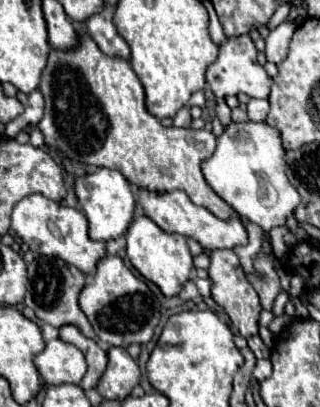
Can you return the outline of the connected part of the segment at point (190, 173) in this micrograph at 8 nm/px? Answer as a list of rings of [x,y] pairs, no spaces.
[[[79,31],[81,35],[81,43],[77,49],[73,51],[57,51],[51,49],[49,53],[49,61],[47,67],[43,69],[41,75],[41,93],[45,95],[45,115],[39,121],[39,129],[45,137],[45,143],[51,147],[61,149],[69,159],[79,161],[81,165],[89,167],[109,167],[109,169],[117,169],[125,175],[125,179],[129,183],[133,183],[135,187],[145,187],[149,191],[175,191],[181,189],[189,195],[189,199],[195,205],[201,205],[205,209],[209,209],[215,217],[221,219],[241,219],[241,223],[247,229],[249,241],[247,245],[239,245],[235,247],[235,255],[241,261],[241,267],[245,269],[245,273],[255,275],[255,267],[253,261],[257,255],[263,255],[263,241],[265,241],[265,231],[259,225],[253,225],[249,219],[241,217],[239,213],[233,211],[231,205],[227,205],[217,193],[213,193],[213,189],[207,185],[203,173],[201,173],[201,161],[209,159],[213,155],[213,149],[217,147],[217,139],[211,131],[195,131],[191,127],[163,127],[159,123],[159,119],[155,115],[151,115],[145,107],[145,91],[141,81],[137,79],[135,71],[131,69],[131,65],[123,59],[115,59],[115,57],[107,57],[105,53],[101,53],[101,49],[97,47],[97,43],[83,31]]]

